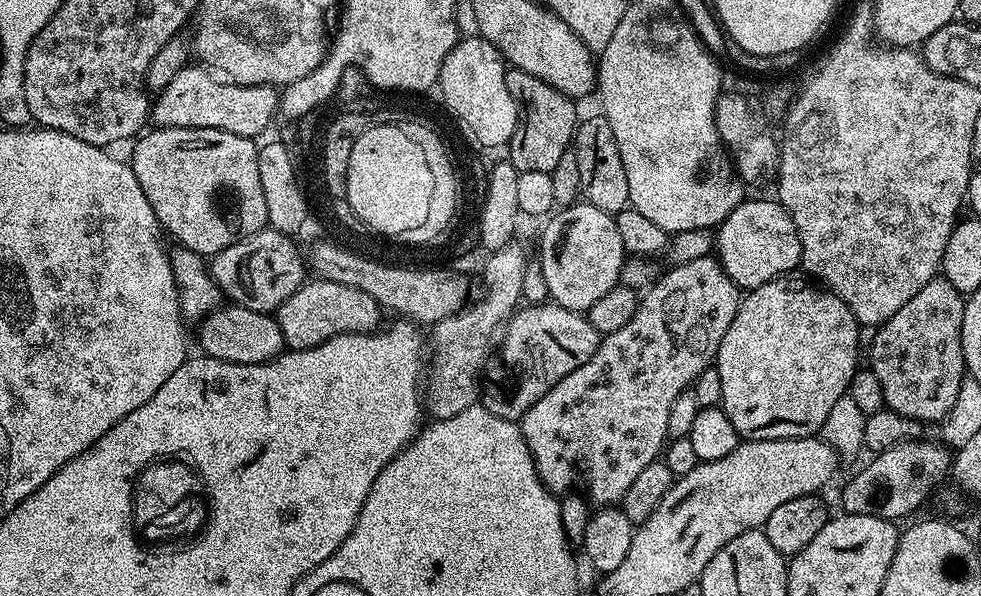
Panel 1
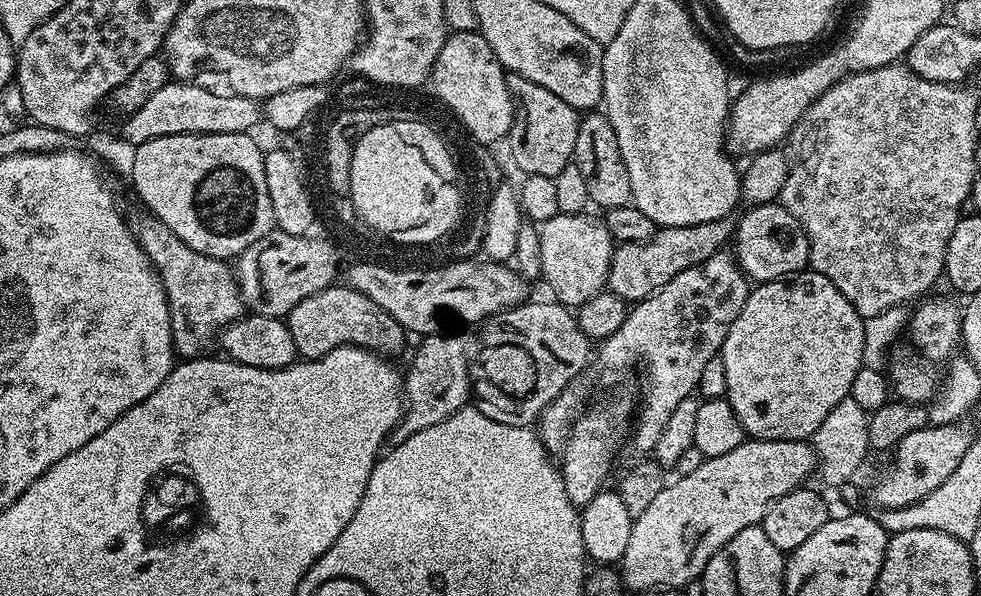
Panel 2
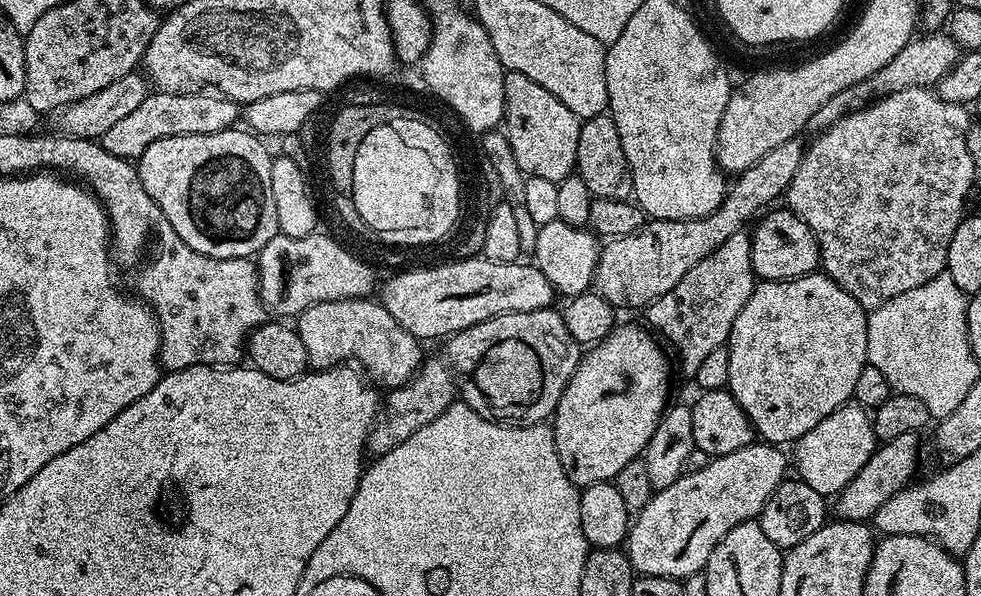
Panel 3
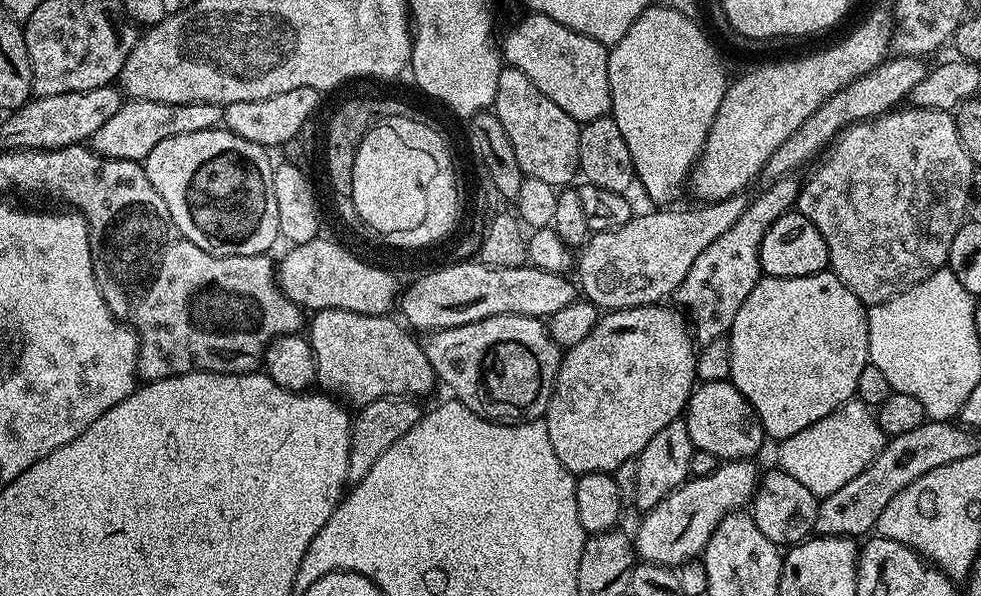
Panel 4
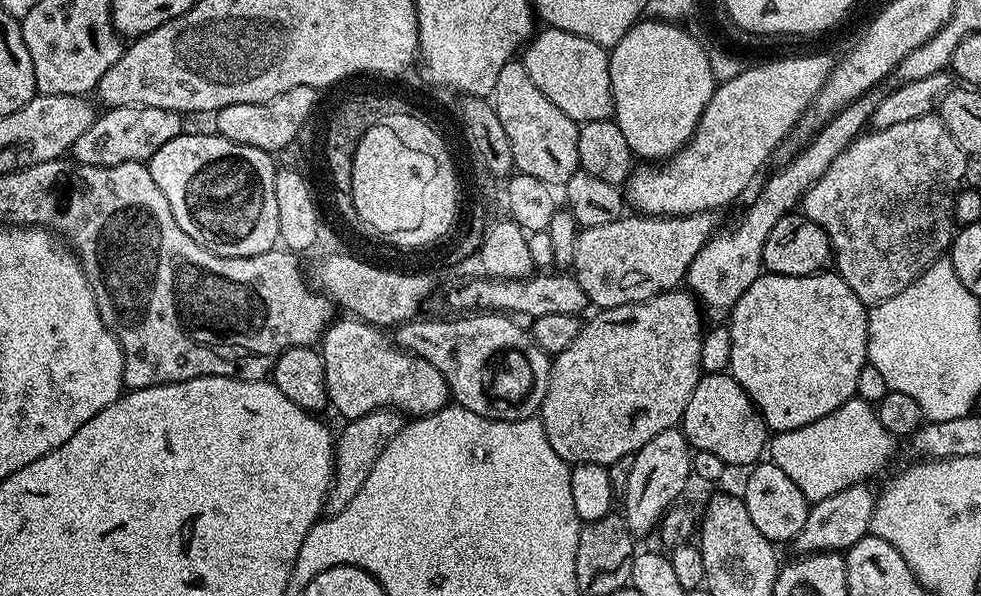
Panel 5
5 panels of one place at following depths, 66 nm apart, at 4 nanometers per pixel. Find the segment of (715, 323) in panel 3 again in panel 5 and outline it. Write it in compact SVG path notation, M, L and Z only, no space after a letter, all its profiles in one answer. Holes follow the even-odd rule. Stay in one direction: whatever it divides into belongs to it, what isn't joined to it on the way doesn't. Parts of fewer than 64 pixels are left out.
M870 91L831 116L809 139L813 140L785 168L774 173L761 186L760 193L753 198L744 217L729 232L721 231L708 240L702 250L698 250L694 262L690 262L686 288L707 311L709 308L712 312L727 313L736 305L738 298L742 298L742 294L754 286L754 282L765 271L764 247L766 238L770 238L770 230L774 230L778 221L795 209L792 208L795 204L797 207L803 201L814 182L818 182L818 178L830 170L830 162L834 162L834 158L838 158L838 154L842 154L842 150L846 150L846 146L853 144L869 127L880 98L879 91Z

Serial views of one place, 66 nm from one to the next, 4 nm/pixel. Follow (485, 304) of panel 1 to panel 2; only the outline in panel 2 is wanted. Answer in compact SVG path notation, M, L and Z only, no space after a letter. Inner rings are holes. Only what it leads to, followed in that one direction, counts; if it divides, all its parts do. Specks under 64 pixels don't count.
M433 334L419 341L421 344L412 356L412 365L402 376L404 411L392 430L392 444L400 444L410 438L410 434L418 434L418 430L426 430L426 426L450 418L450 414L469 403L468 391L472 384L468 381L468 348L462 337L448 335L452 334Z

